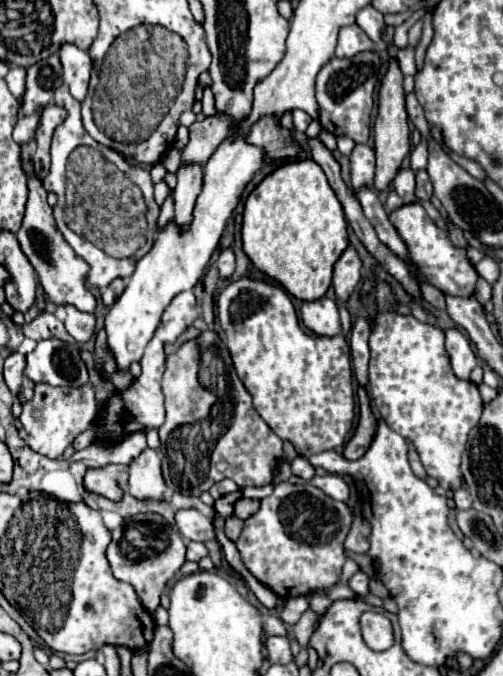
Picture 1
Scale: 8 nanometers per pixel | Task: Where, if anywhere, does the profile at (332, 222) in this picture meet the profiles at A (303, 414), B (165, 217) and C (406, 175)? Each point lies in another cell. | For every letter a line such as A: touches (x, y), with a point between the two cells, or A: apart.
A: touches (283, 288)
B: apart
C: apart

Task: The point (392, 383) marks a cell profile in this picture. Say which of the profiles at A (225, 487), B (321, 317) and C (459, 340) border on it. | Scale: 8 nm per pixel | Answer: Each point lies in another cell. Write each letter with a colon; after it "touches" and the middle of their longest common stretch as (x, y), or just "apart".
A: apart
B: apart
C: touches (449, 361)

